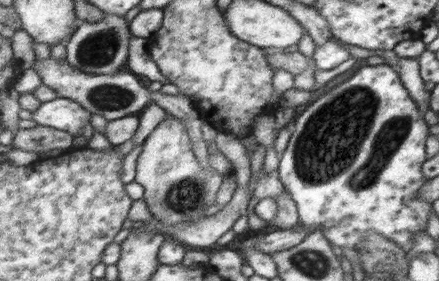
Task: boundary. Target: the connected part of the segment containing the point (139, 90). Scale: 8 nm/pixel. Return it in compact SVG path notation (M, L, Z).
M49 57L42 61L37 58L33 68L40 74L47 86L56 89L61 98L68 98L83 104L93 114L99 114L107 121L140 114L151 102L153 94L133 72L119 71L117 74L89 74L73 68L68 61Z

